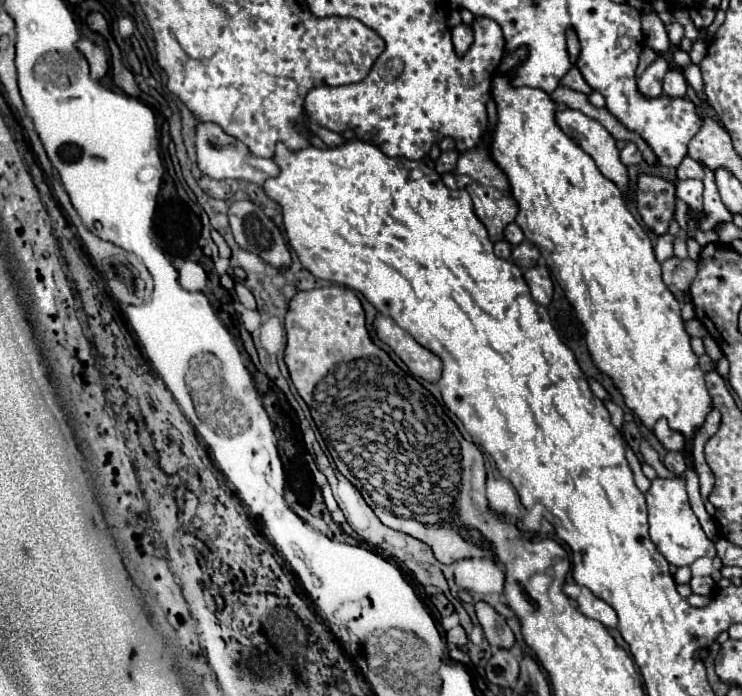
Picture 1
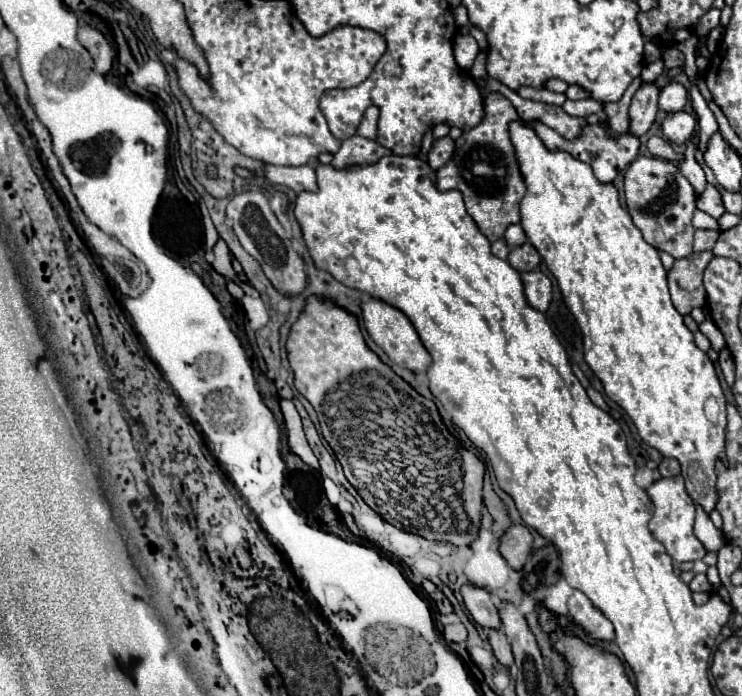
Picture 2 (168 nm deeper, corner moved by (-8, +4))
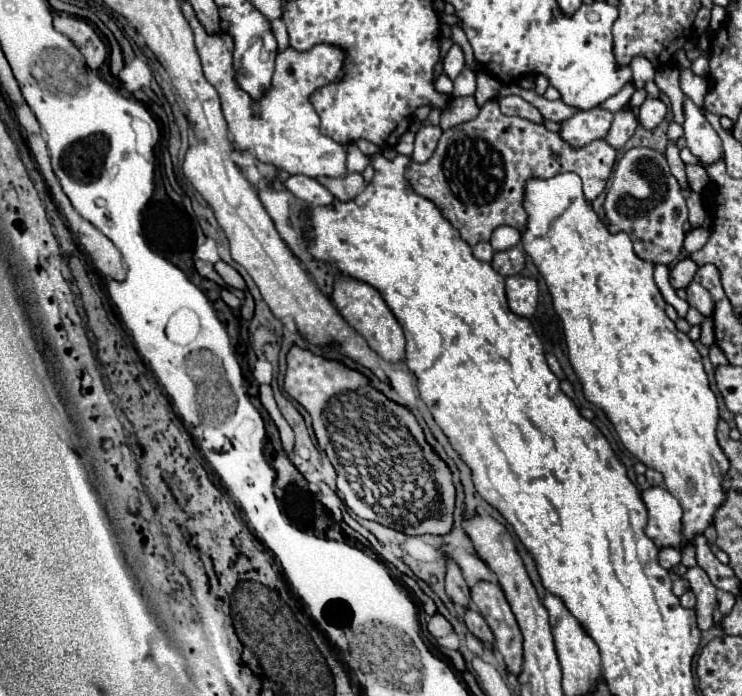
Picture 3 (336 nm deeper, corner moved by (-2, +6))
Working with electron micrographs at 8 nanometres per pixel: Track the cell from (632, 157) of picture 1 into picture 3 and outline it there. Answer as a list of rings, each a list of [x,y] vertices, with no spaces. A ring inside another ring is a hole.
[[[494,98],[480,108],[474,120],[446,130],[434,156],[426,164],[412,162],[406,178],[418,194],[434,200],[454,228],[460,230],[462,238],[474,246],[490,240],[492,232],[504,224],[524,230],[526,210],[522,208],[522,194],[528,178],[576,172],[582,178],[586,200],[594,200],[606,188],[616,158],[616,148],[606,140],[574,148],[558,132],[550,132],[542,124],[502,114]]]

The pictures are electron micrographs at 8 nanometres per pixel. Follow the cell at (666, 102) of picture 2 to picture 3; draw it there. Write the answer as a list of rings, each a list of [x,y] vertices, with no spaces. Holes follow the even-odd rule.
[[[648,98],[640,110],[638,110],[638,120],[644,128],[656,128],[666,116],[666,102],[662,98]]]

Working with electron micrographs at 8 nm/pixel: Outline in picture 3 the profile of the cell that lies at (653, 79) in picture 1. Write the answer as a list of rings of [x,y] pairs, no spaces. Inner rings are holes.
[[[622,108],[614,114],[614,120],[612,120],[612,128],[606,136],[606,142],[612,144],[614,148],[622,148],[634,134],[634,130],[638,128],[638,118],[634,114],[634,110],[630,108]]]

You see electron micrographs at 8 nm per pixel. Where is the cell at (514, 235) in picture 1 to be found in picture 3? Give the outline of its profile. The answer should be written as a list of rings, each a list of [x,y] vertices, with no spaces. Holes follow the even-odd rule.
[[[500,226],[494,230],[492,238],[490,238],[490,244],[494,250],[506,250],[506,248],[512,248],[516,246],[520,240],[520,232],[512,226]]]

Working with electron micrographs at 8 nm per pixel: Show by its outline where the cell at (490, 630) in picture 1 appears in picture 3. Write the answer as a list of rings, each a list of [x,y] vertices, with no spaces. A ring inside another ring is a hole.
[[[446,560],[446,594],[450,596],[450,600],[454,604],[458,604],[460,608],[468,610],[472,604],[470,598],[470,584],[464,580],[460,566],[454,560]]]

